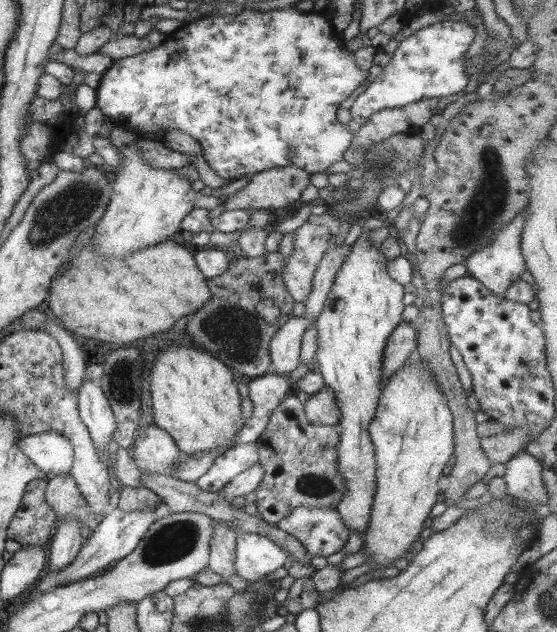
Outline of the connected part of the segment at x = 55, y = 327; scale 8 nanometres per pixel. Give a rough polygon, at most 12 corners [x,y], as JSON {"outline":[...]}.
{"outline":[[58,320],[40,325],[63,352],[65,385],[78,390],[88,361]]}

